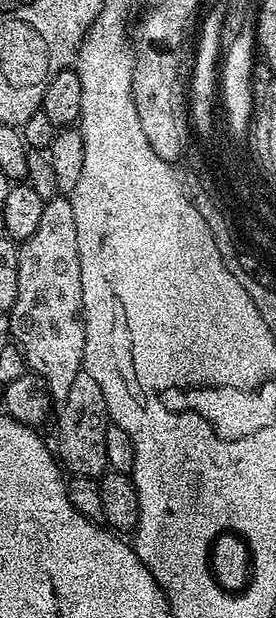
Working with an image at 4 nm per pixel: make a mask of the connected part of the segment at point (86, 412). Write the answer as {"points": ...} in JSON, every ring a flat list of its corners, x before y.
{"points":[[81,370,78,378,74,378,74,383,66,393,66,398,59,401,54,424,55,420,56,444,54,443,54,452,59,463,71,475,99,478,109,471,106,458,106,430,110,421,106,410,106,398,102,398,102,390,99,388,98,382,94,382,94,378,90,378,88,372]]}

